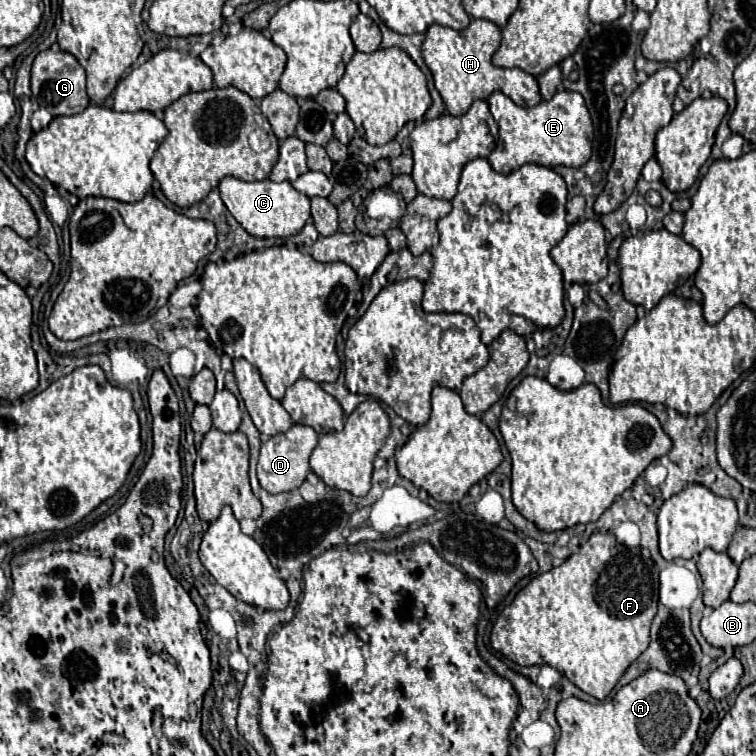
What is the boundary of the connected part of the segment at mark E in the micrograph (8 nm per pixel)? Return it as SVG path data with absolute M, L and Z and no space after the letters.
M560 90L552 100L540 102L534 108L516 106L502 92L492 92L488 98L490 112L500 128L496 148L488 156L490 166L500 174L510 174L524 164L540 166L572 166L580 168L592 156L594 128L586 104L578 92Z

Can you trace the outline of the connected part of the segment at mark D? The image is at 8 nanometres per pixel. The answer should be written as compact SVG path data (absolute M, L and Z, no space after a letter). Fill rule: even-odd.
M294 424L284 434L270 436L262 444L260 456L258 456L258 482L260 482L260 486L270 494L280 494L280 492L288 492L288 490L298 488L306 480L306 474L310 472L308 458L310 458L312 450L316 448L316 444L318 444L318 434L314 432L314 428L302 426L302 424Z

